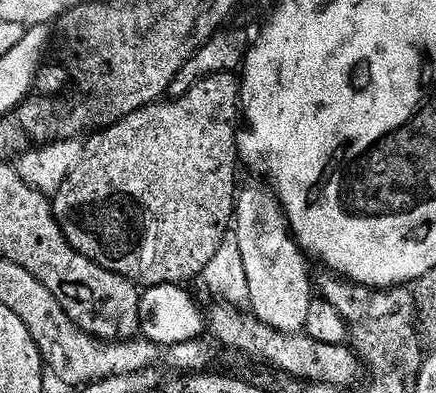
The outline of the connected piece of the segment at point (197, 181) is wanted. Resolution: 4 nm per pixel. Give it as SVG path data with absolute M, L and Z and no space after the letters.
M220 73L203 79L181 97L162 99L152 105L144 105L139 112L127 115L123 120L94 132L88 138L89 145L87 141L87 148L84 150L81 161L71 171L71 175L65 180L60 191L52 198L53 214L61 224L61 230L64 231L66 239L75 247L75 251L91 259L91 263L133 282L138 287L185 285L192 277L200 278L204 274L207 263L211 263L215 251L219 251L226 237L230 236L231 226L235 221L239 184L237 185L237 169L233 166L233 157L235 161L235 146L239 141L237 117L239 121L240 109L241 81L238 74Z

